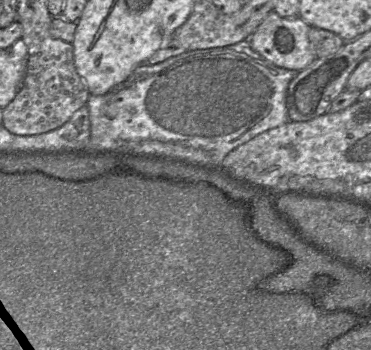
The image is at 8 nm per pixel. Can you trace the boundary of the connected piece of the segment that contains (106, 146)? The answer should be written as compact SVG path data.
M244 41L223 47L190 50L156 64L140 65L124 82L117 85L108 93L89 96L86 104L88 106L91 124L92 147L96 151L101 152L168 158L197 166L222 170L220 166L231 151L257 135L290 121L286 107L286 95L289 83L297 73L275 66L253 50L249 42Z

